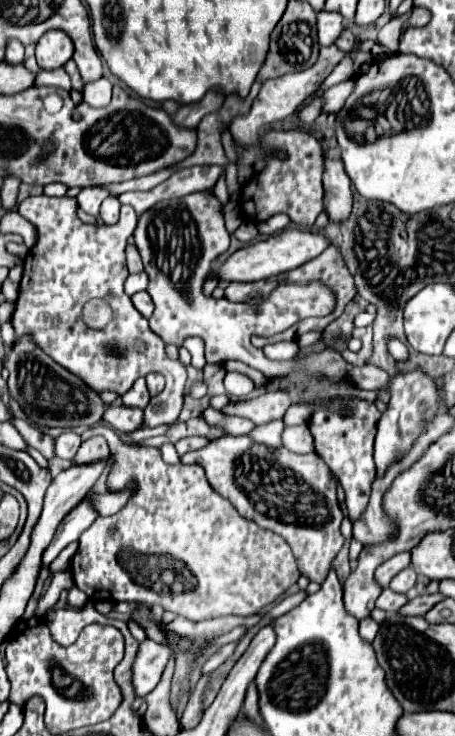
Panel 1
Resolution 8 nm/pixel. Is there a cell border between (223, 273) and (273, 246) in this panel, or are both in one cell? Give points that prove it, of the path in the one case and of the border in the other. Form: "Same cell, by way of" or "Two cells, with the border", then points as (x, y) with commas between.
Same cell, by way of (250, 260)

